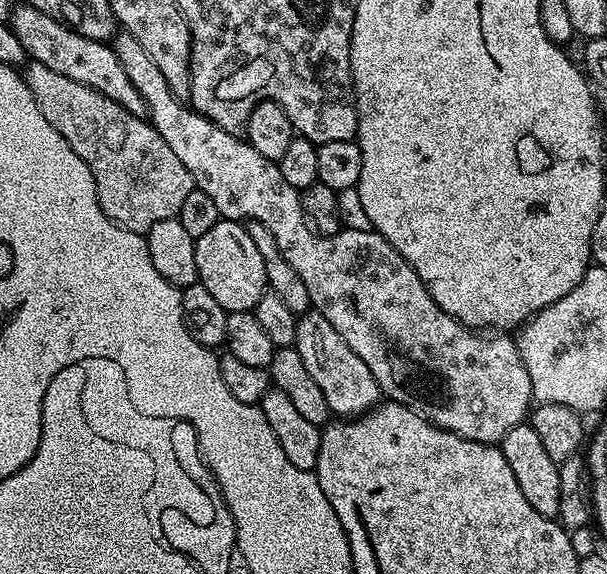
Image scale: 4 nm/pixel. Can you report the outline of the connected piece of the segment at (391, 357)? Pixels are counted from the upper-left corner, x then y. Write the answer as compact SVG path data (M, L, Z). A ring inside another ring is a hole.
M120 32L114 38L113 48L125 74L144 100L151 126L165 139L173 155L181 159L181 167L189 171L196 189L205 191L214 200L220 218L240 223L256 221L269 227L269 235L277 239L281 255L289 267L301 275L312 306L325 315L325 319L333 323L333 331L361 355L369 371L373 371L380 390L390 400L401 403L401 393L408 399L415 397L420 413L431 411L434 425L486 445L499 445L509 430L524 424L533 405L531 380L514 336L503 331L472 331L449 316L427 290L427 282L422 281L411 264L380 233L352 229L343 229L334 237L316 233L303 210L300 190L285 183L285 175L281 175L276 162L265 159L246 140L217 127L194 108L183 109L184 102L169 91L165 75L161 75L157 63L145 55L145 47L141 47L133 35Z

